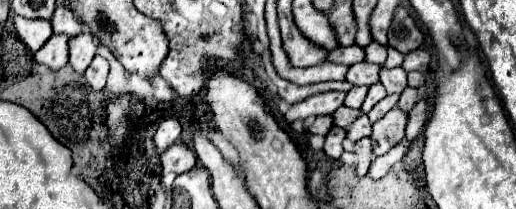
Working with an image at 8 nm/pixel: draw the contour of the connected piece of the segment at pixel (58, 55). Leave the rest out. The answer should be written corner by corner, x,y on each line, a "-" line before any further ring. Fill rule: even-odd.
52,35
46,41
44,49
34,53
36,61
42,65
48,65
52,71
62,69
68,63
68,39
70,37
66,37
66,35

